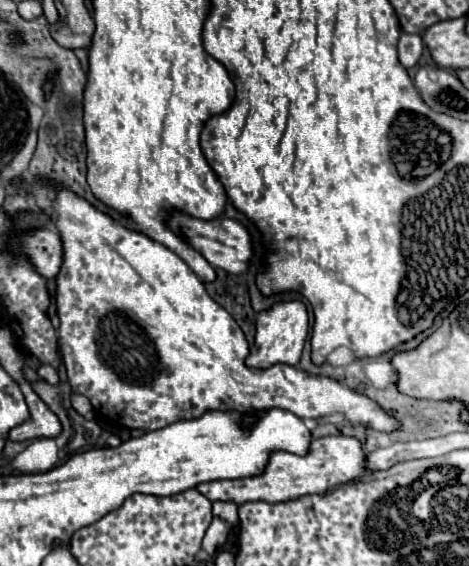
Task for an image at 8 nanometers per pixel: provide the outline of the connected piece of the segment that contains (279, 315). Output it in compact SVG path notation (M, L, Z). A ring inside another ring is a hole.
M299 299L273 303L269 309L257 315L257 335L255 335L255 345L251 347L247 365L259 367L259 369L271 367L275 363L297 365L307 339L307 331L309 331L309 315L307 315L307 307Z

